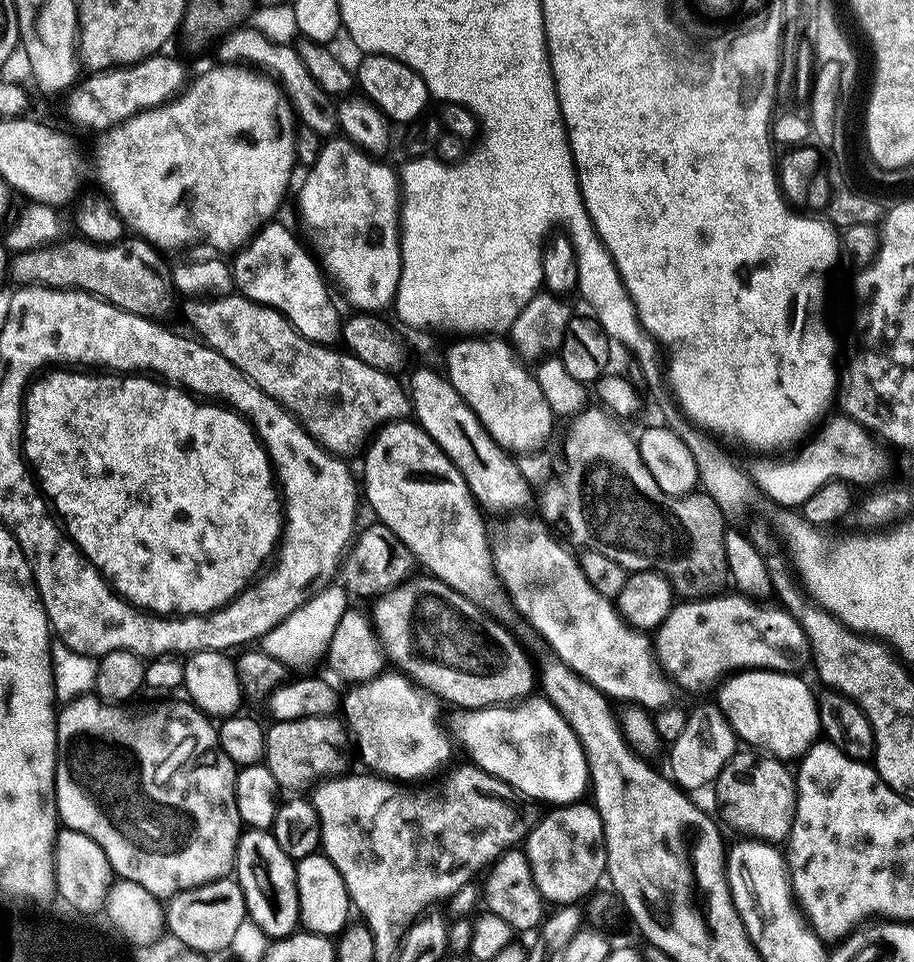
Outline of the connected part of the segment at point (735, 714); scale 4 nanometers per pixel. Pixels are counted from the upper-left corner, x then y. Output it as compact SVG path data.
M741 670L719 685L718 707L732 731L743 743L744 740L748 743L745 745L755 746L785 762L795 761L803 757L821 735L817 693L811 692L807 682L800 679L804 678L787 672Z

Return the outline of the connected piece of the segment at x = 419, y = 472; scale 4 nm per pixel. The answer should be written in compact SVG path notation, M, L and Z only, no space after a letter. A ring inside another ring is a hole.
M411 419L394 420L383 425L371 437L363 456L362 496L367 507L369 504L373 514L380 519L377 521L390 529L411 550L419 567L421 564L422 567L429 568L440 579L437 581L443 587L453 588L470 603L477 604L493 617L503 617L503 612L510 608L510 600L502 591L502 585L492 565L490 534L480 517L481 505L468 489L467 482L454 466L454 462L446 458L434 438L430 438L430 434L423 432L419 424Z

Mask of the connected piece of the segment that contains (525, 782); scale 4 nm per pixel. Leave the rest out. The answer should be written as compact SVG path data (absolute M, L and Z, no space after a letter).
M537 698L529 704L519 704L478 708L463 715L465 718L460 726L463 729L464 744L476 762L475 767L506 782L513 792L521 797L529 796L532 800L541 800L542 803L548 804L544 806L563 806L583 801L584 791L589 791L590 788L590 769L588 755L584 753L579 737L566 722L566 718L562 718L562 714L558 714L555 706L547 700Z

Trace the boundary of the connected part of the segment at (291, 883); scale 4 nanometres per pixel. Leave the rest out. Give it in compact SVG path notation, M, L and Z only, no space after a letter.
M263 828L244 830L236 844L234 879L240 883L244 895L244 907L249 921L252 920L268 935L268 938L291 936L300 924L300 903L296 885L296 866L284 853L282 846Z

